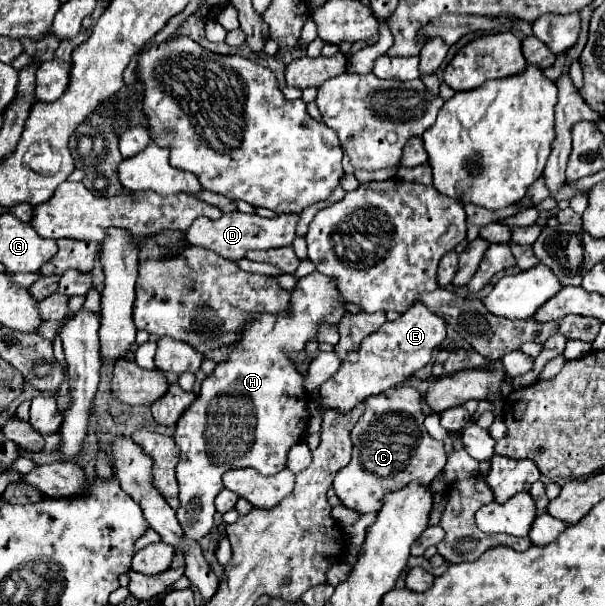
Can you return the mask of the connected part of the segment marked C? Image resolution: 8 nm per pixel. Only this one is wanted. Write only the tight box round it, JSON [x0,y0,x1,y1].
[333,385,447,513]

